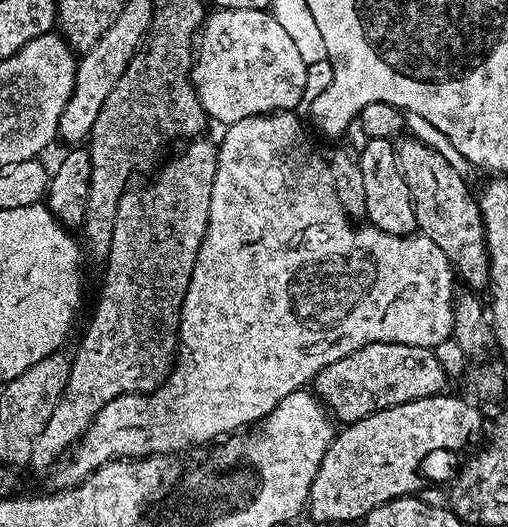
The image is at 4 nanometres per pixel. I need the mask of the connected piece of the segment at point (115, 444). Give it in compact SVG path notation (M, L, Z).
M293 111L272 112L269 116L249 116L229 125L218 144L216 178L212 182L212 206L208 210L208 230L204 242L196 254L196 266L192 268L192 278L188 282L188 294L184 294L182 313L178 323L178 351L174 362L165 373L164 379L153 392L118 396L96 413L94 420L86 427L86 433L78 438L69 453L67 464L59 463L53 469L55 489L72 488L87 480L102 464L113 460L133 460L135 458L166 458L169 452L182 452L193 444L204 444L216 436L225 437L237 433L247 426L257 425L288 394L305 389L324 366L352 354L376 342L400 342L408 346L424 346L434 349L440 342L451 339L454 331L454 294L456 273L448 262L444 250L432 242L432 238L421 234L397 236L373 226L355 226L344 214L340 202L336 200L336 190L330 177L328 160L314 149L306 128L294 117Z

